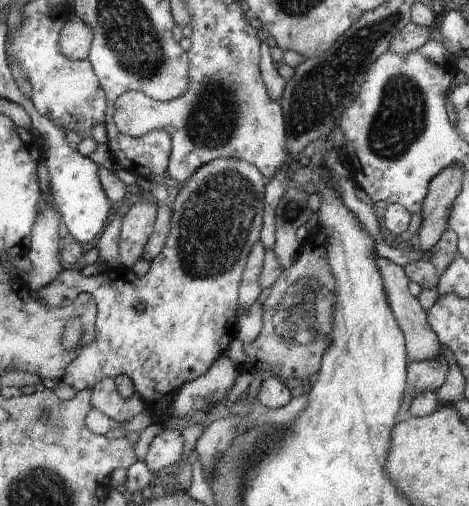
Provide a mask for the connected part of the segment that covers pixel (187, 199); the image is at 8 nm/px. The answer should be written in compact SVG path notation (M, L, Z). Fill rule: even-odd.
M218 159L203 165L193 173L187 185L179 189L175 200L170 202L173 211L170 232L161 253L150 261L147 275L135 275L130 269L121 266L119 269L83 277L80 266L66 267L51 285L43 287L41 291L31 290L31 297L45 307L67 307L83 292L93 297L97 308L95 341L81 347L79 355L67 365L62 380L76 391L83 391L92 389L105 377L127 375L137 397L141 395L145 409L155 411L155 423L161 425L160 433L150 443L144 460L145 465L155 473L179 463L183 455L183 431L167 426L177 393L185 383L205 375L236 338L239 284L249 252L260 241L267 183L269 179L263 177L255 165L243 160ZM137 305L145 305L145 310L139 313Z

